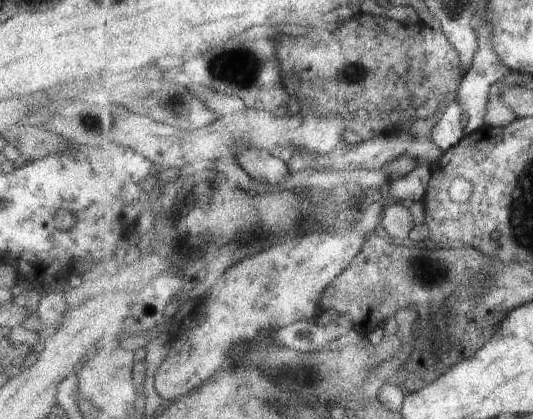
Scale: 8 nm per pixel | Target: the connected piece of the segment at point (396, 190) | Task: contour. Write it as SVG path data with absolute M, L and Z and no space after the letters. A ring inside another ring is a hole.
M418 166L408 177L396 179L392 183L392 191L390 193L385 191L386 195L392 195L396 199L408 199L408 203L415 201L424 202L433 177L432 168Z

